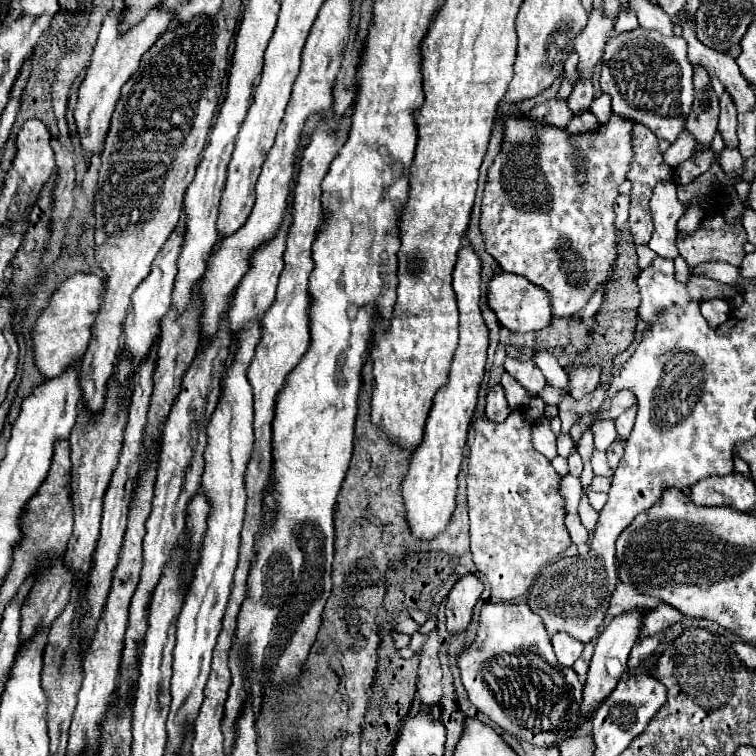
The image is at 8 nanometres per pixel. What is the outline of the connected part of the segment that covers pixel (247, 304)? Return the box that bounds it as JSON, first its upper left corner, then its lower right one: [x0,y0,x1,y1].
[229,201,291,333]

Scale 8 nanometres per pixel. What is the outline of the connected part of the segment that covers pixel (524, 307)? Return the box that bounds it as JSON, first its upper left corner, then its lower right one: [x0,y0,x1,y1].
[487,269,551,333]

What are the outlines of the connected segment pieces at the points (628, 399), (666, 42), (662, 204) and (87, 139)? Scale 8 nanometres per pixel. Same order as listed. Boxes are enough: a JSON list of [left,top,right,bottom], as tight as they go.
[[595,391,635,419],[599,27,695,143],[649,183,685,259],[75,3,173,161]]

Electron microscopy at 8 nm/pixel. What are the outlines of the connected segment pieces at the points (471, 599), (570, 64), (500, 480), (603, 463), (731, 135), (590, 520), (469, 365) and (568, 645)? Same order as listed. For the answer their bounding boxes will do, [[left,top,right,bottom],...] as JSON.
[[445,573,483,633],[564,52,578,83],[467,413,571,601],[591,449,613,477],[719,91,737,147],[579,495,599,531],[401,245,489,541],[551,633,583,667]]

